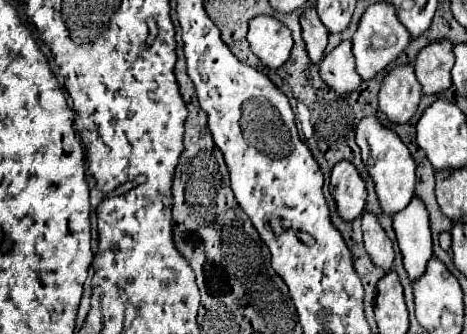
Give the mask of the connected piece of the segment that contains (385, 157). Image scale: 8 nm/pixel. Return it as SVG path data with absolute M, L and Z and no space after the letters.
M364 117L358 123L356 143L362 149L364 167L376 185L376 195L378 195L378 203L380 203L382 211L386 215L394 217L396 211L402 211L410 203L410 199L414 197L414 181L416 181L414 169L416 167L414 167L414 161L410 157L408 147L400 141L400 137L396 133L382 127L378 123L378 119L374 119L374 117Z

